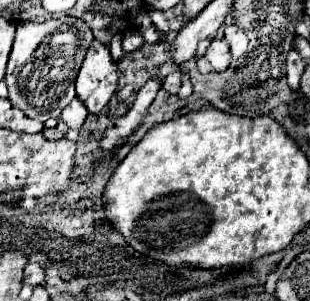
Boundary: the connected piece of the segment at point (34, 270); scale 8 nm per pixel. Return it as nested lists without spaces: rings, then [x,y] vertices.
[[[28,263],[28,267],[24,269],[24,283],[28,285],[40,285],[44,281],[44,269],[38,263]]]

